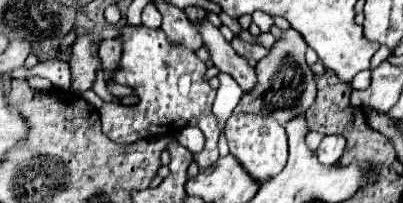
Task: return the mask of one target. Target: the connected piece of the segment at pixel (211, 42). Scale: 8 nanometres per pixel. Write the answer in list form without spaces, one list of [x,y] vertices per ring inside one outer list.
[[[208,20],[196,24],[196,28],[200,30],[200,34],[204,38],[204,44],[210,50],[210,58],[214,60],[214,66],[220,72],[230,74],[244,92],[252,90],[256,86],[256,82],[258,82],[254,66],[250,66],[248,60],[244,60],[242,56],[238,56],[234,52],[234,48],[224,40],[224,36],[220,34],[220,30],[216,26],[212,26]]]

